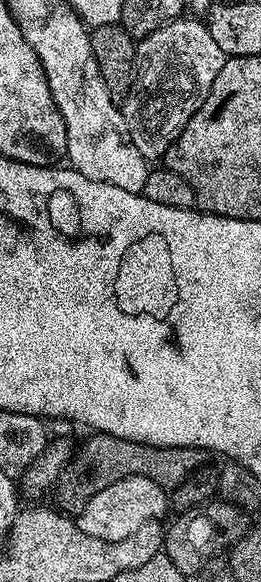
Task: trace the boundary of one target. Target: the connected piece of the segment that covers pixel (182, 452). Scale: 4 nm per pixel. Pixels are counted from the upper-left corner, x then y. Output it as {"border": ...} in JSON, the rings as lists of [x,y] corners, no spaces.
{"border":[[[88,434],[83,448],[76,450],[59,474],[57,490],[54,492],[58,510],[63,513],[78,512],[81,496],[96,495],[105,485],[113,485],[113,481],[121,481],[125,477],[149,477],[164,489],[179,487],[206,459],[208,452],[200,447],[158,447],[145,445],[137,441],[129,441],[112,435]]]}

